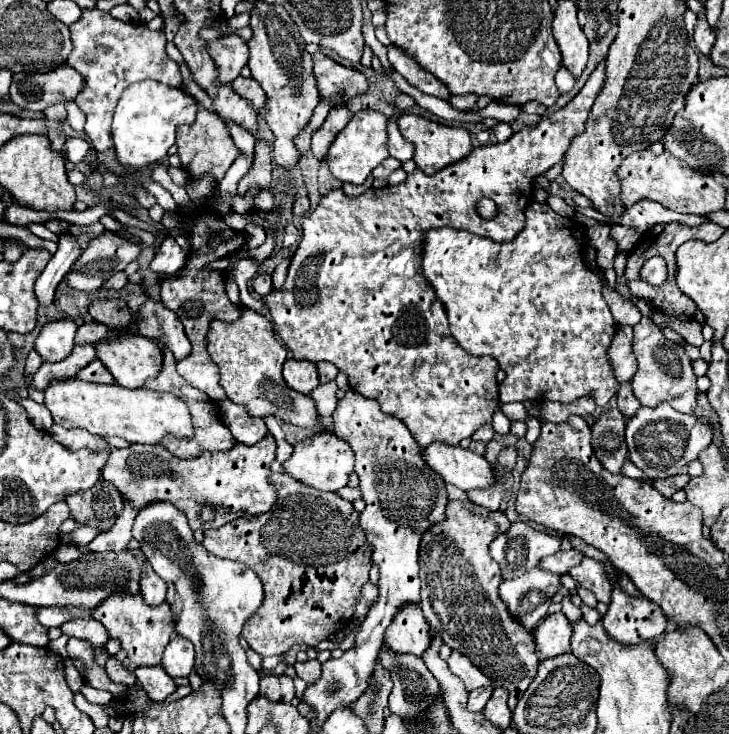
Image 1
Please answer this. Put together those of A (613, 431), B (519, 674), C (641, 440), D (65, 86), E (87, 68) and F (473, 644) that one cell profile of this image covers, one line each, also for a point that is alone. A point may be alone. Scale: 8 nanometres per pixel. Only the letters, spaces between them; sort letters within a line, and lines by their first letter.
A
B F
C
D
E

